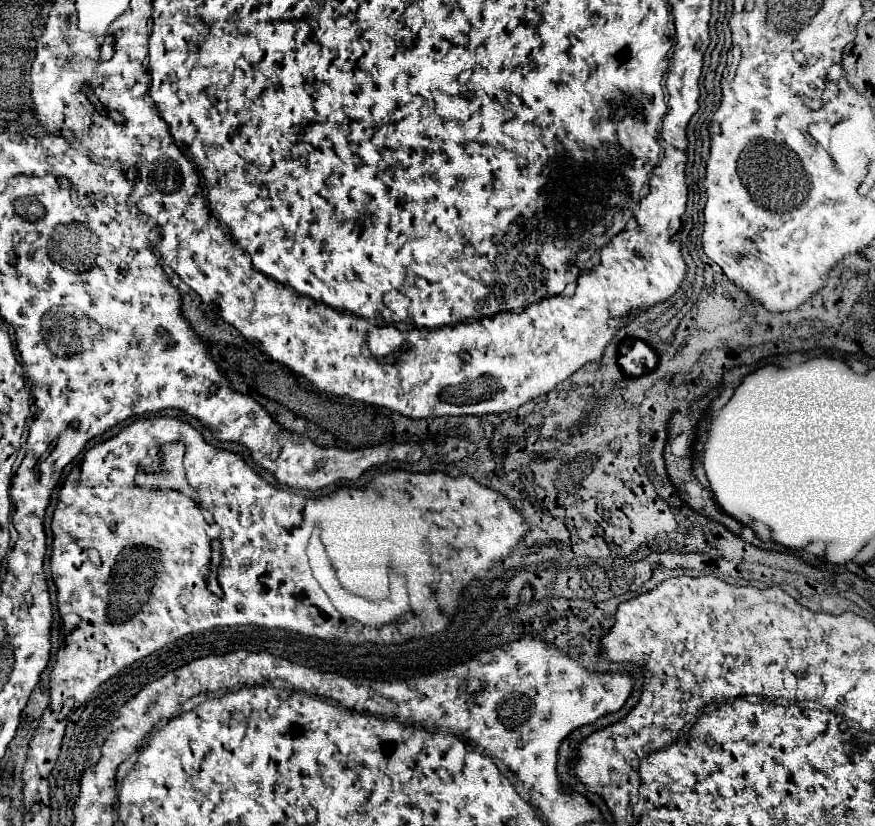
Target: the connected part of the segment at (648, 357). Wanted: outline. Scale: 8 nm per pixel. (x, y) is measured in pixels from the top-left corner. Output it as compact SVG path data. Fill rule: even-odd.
M622 340L618 348L618 364L628 376L644 376L658 366L658 354L642 340Z

